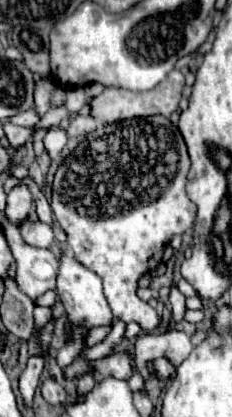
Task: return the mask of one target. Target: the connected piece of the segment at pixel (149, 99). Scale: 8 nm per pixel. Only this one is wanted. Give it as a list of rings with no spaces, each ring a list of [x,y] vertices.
[[[179,70],[169,72],[169,78],[165,78],[161,84],[157,84],[157,88],[149,90],[149,92],[133,92],[133,90],[121,90],[121,88],[105,88],[103,94],[95,96],[89,104],[91,104],[91,114],[99,120],[103,120],[105,124],[117,122],[117,120],[125,120],[125,118],[137,118],[137,116],[171,116],[177,108],[179,108],[179,100],[181,100],[181,90],[185,86],[185,76]]]

